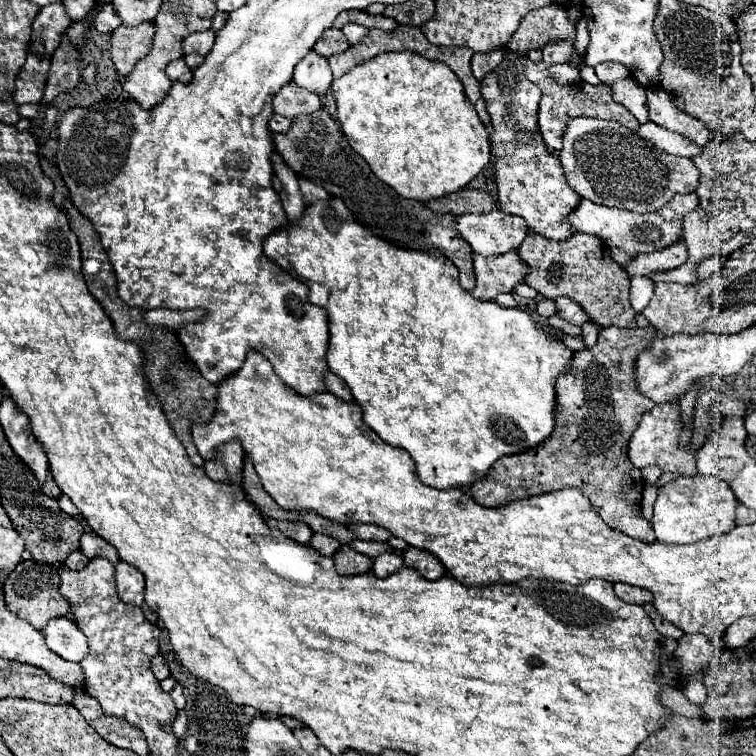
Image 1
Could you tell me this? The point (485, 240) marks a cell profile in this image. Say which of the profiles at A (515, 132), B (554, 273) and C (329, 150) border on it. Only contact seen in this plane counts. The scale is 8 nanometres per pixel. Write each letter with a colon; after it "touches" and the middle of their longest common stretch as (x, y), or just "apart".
A: touches (515, 215)
B: touches (523, 241)
C: touches (462, 236)

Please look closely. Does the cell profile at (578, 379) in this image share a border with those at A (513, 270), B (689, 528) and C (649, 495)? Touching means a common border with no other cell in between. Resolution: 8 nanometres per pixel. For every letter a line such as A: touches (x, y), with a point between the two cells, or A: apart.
A: apart
B: touches (653, 530)
C: touches (641, 505)

